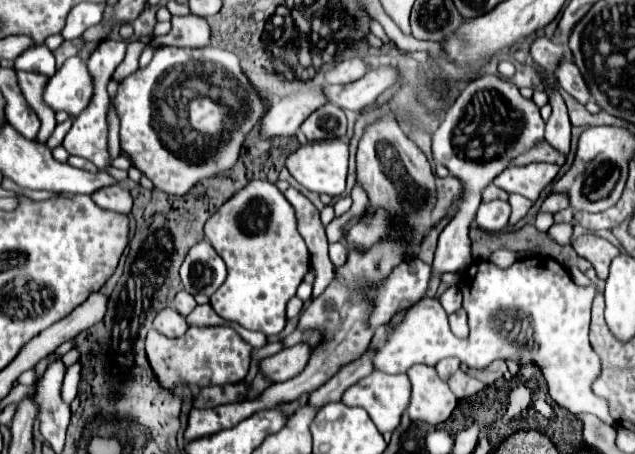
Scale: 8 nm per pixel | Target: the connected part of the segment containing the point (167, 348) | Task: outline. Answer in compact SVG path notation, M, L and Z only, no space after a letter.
M189 328L181 338L161 336L151 330L147 336L147 356L151 368L161 380L161 386L179 390L183 384L191 386L215 386L215 384L235 384L241 382L249 372L251 346L241 340L233 328Z

